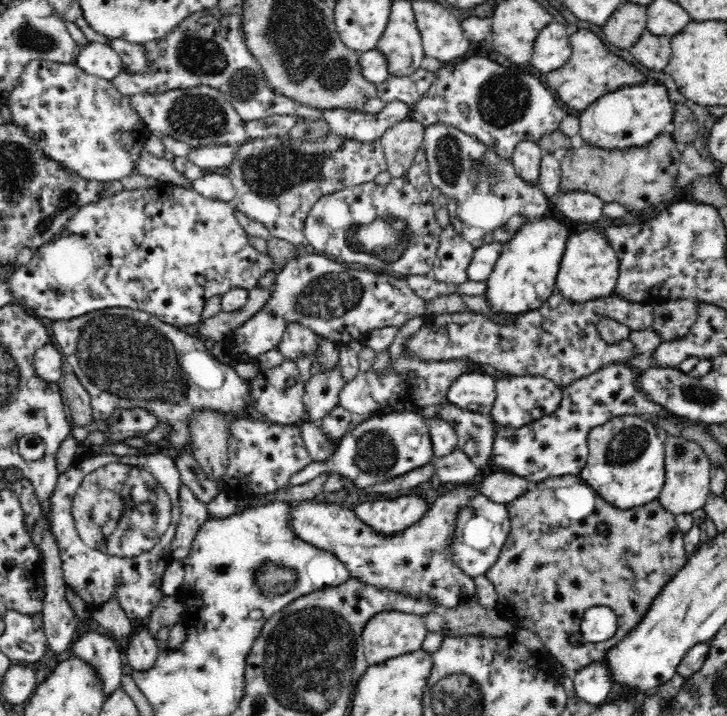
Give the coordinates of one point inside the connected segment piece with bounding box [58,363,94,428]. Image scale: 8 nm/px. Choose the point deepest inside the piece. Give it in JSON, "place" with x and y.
{"place":[74,396]}

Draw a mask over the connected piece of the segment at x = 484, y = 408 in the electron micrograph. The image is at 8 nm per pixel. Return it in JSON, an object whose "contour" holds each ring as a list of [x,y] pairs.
{"contour":[[[488,372],[461,374],[448,388],[447,401],[478,414],[489,414],[495,402],[495,381]]]}

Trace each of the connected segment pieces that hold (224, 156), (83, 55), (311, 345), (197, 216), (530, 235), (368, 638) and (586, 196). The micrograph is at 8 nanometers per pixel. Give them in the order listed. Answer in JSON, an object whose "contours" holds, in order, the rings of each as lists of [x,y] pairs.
{"contours":[[[[231,145],[194,146],[186,154],[188,160],[207,172],[222,172],[226,166],[230,166],[234,156],[236,156],[236,146]]],[[[91,42],[83,46],[75,59],[75,65],[88,75],[106,80],[112,80],[120,72],[125,72],[118,53],[114,52],[110,45],[100,42]]],[[[290,322],[284,330],[279,350],[290,361],[295,361],[302,352],[310,354],[316,353],[318,349],[318,340],[320,336],[316,335],[312,330],[305,328],[297,322]]],[[[163,183],[150,189],[127,190],[123,188],[120,192],[112,194],[110,197],[80,207],[69,222],[66,223],[66,226],[49,243],[35,248],[34,256],[32,256],[30,263],[18,267],[12,276],[8,278],[10,280],[10,291],[12,291],[14,299],[20,306],[32,309],[37,317],[44,317],[53,321],[70,320],[86,315],[88,312],[117,307],[146,312],[156,316],[166,324],[191,330],[194,324],[198,324],[203,320],[202,312],[208,300],[211,300],[214,296],[221,298],[231,289],[250,291],[257,286],[258,282],[268,272],[277,273],[279,271],[277,262],[272,256],[256,250],[248,243],[248,239],[246,239],[247,232],[236,221],[234,211],[232,211],[233,207],[232,203],[206,198],[198,194],[193,188],[184,189],[174,187],[174,185],[168,183]]],[[[544,216],[527,219],[513,237],[503,243],[485,292],[494,313],[508,316],[538,309],[556,292],[556,278],[571,233],[566,224]]],[[[382,612],[374,615],[363,630],[363,647],[369,665],[422,649],[427,635],[422,615]]],[[[584,191],[561,192],[548,196],[550,204],[571,221],[589,225],[592,222],[603,222],[602,207],[604,201],[598,196]]]]}

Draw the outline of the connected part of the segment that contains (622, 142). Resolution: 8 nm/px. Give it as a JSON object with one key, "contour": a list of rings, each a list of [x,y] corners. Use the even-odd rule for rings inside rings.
{"contour":[[[647,82],[609,92],[581,111],[579,134],[582,140],[608,150],[625,150],[630,147],[643,147],[664,133],[664,128],[673,122],[674,118],[674,108],[668,99],[668,92],[662,84],[645,83]]]}

